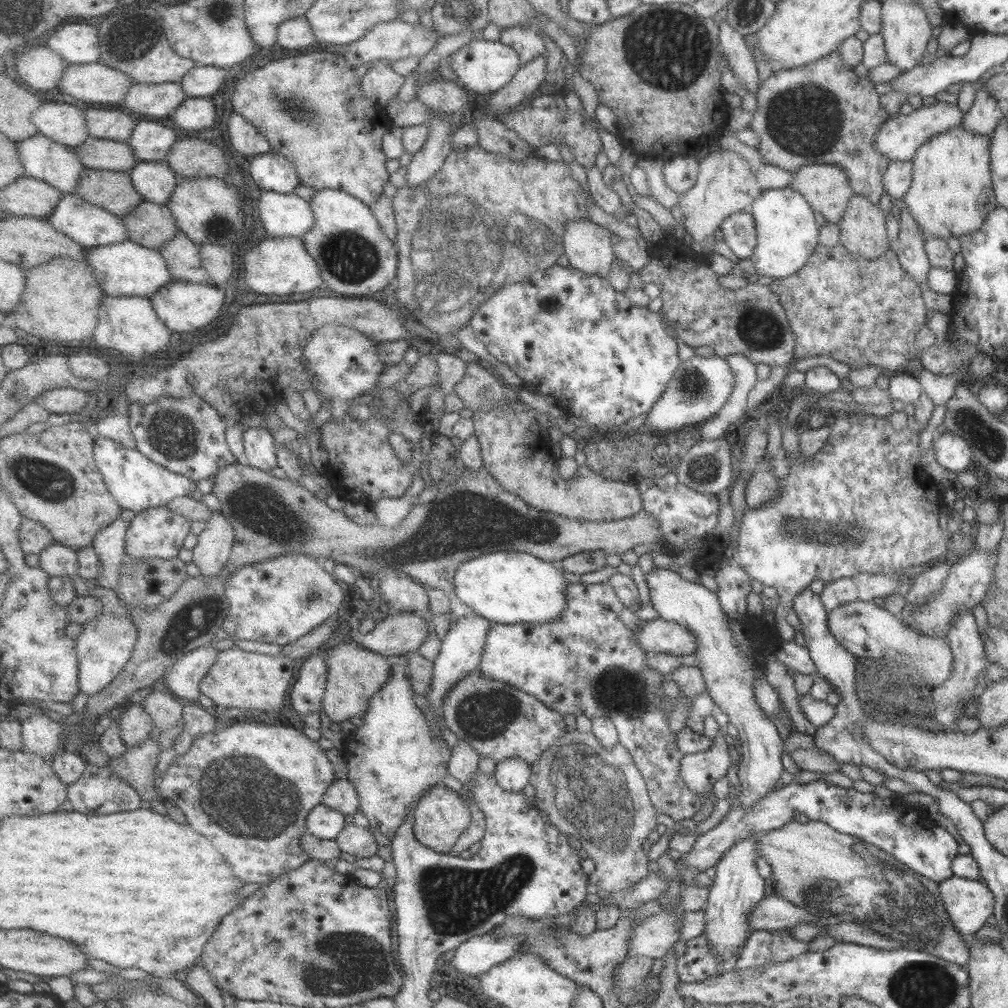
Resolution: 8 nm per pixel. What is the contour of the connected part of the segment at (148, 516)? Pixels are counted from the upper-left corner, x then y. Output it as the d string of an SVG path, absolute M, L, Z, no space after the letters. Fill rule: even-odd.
M168 506L151 508L137 514L131 522L128 540L127 554L135 560L143 558L174 559L180 556L180 550L185 548L185 542L192 533L192 520L180 513L172 512Z

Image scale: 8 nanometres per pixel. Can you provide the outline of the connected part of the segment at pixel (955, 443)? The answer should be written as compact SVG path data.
M950 431L936 435L932 447L938 464L946 470L959 473L968 470L968 465L974 462L968 441Z

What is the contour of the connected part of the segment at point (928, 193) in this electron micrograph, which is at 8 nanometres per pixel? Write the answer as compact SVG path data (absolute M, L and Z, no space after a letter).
M958 126L932 137L916 151L912 160L912 183L902 199L926 235L946 240L972 235L982 226L988 214L999 205L993 189L990 148L991 136L970 133Z

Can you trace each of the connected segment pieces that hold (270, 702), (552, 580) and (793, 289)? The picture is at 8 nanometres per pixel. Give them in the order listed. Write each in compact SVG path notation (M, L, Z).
M240 648L222 650L218 662L204 677L202 692L223 708L247 709L251 712L280 712L286 698L292 693L290 686L296 676L296 659L270 652L246 652Z
M496 552L496 554L488 554L488 556L482 556L482 558L475 558L472 562L464 563L458 569L458 576L456 576L456 587L458 587L458 596L463 600L463 602L471 608L471 611L477 613L480 616L488 618L493 623L503 623L503 624L550 624L550 622L556 622L560 620L560 616L568 610L568 588L570 584L566 580L562 570L562 565L559 563L553 563L552 561L544 560L539 556L536 556L529 552Z
M841 243L832 248L819 245L798 272L774 279L769 287L786 311L789 328L795 336L793 358L796 360L824 354L846 363L851 369L878 366L881 374L889 377L914 369L919 362L916 335L926 324L929 310L924 305L922 289L906 274L893 247L884 255L868 260L852 254Z

